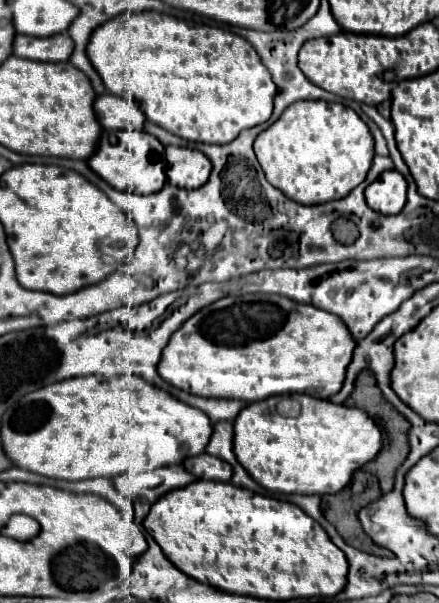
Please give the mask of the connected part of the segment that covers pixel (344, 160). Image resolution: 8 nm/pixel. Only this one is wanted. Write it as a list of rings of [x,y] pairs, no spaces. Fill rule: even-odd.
[[[323,100],[291,104],[281,118],[255,140],[257,160],[267,180],[299,204],[323,204],[345,198],[359,186],[373,162],[373,136],[347,106]]]

